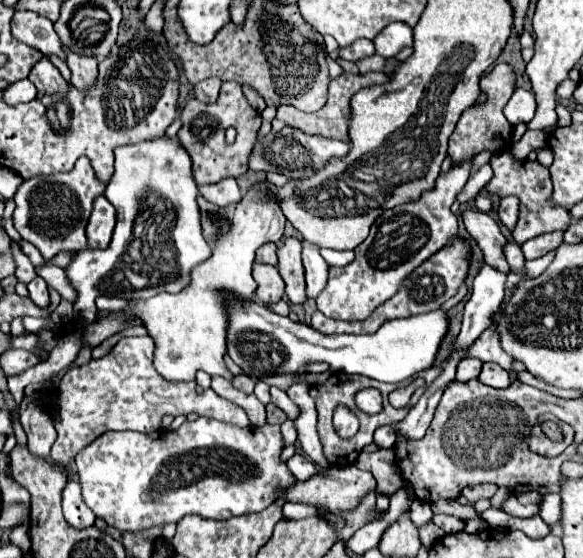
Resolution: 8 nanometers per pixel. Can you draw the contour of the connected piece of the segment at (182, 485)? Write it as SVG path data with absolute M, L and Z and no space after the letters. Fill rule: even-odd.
M197 418L195 422L183 422L181 428L173 432L107 432L91 446L83 448L75 456L75 462L87 506L109 526L121 532L135 532L151 526L179 522L179 518L187 514L199 514L211 520L227 520L231 516L265 510L279 498L279 490L291 488L297 480L281 460L283 448L285 442L281 438L279 426L263 424L239 428L213 418Z

